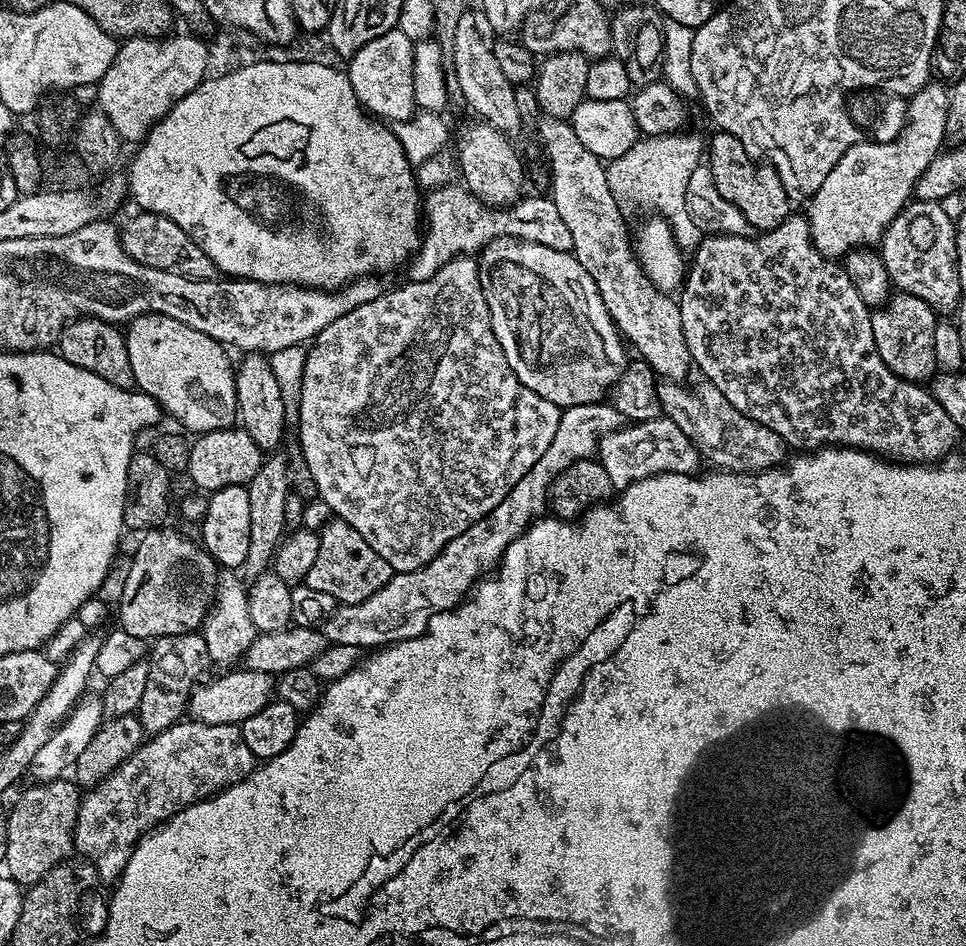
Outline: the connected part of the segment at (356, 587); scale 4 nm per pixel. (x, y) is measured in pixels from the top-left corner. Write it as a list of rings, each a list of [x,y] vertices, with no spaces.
[[[332,518],[329,521],[324,529],[319,529],[318,556],[314,558],[314,566],[310,566],[306,584],[314,590],[330,594],[340,604],[357,604],[370,598],[374,590],[382,590],[382,586],[390,582],[394,569],[390,562],[386,562],[386,558],[382,558],[382,554],[374,550],[374,546],[370,546],[370,542],[366,542],[366,538],[362,538],[362,534],[358,534],[358,530],[354,530],[354,526],[339,518]]]

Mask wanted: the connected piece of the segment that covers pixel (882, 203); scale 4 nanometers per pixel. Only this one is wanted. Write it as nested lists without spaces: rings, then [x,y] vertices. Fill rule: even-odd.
[[[915,92],[907,101],[907,119],[896,140],[861,139],[838,158],[826,182],[811,193],[806,219],[823,256],[844,258],[852,249],[879,245],[892,220],[913,199],[918,178],[942,151],[936,142],[924,138],[920,120],[920,95]]]

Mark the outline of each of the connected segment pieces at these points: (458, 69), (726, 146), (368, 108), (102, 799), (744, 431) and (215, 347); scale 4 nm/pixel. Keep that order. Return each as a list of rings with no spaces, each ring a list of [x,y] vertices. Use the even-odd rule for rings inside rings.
[[[467,10],[462,14],[462,18],[458,21],[458,30],[454,41],[453,56],[450,59],[451,71],[456,72],[458,83],[461,87],[463,103],[468,103],[474,111],[477,112],[477,117],[483,118],[487,123],[494,125],[499,132],[505,134],[513,134],[512,132],[521,131],[522,125],[519,118],[519,109],[515,102],[515,87],[507,80],[506,75],[502,74],[502,69],[498,66],[493,50],[493,41],[487,40],[484,37],[484,28],[486,32],[486,24],[475,16],[472,10]]]
[[[732,132],[715,133],[712,144],[706,148],[706,163],[714,174],[714,182],[718,182],[718,191],[726,202],[734,202],[742,214],[746,214],[746,222],[753,229],[767,230],[777,228],[790,215],[788,199],[790,193],[784,188],[775,167],[759,168],[748,153],[749,145]]]
[[[395,28],[382,34],[381,38],[374,38],[349,57],[346,71],[354,94],[366,112],[394,124],[415,115],[415,45],[415,41]]]
[[[188,718],[157,732],[145,739],[137,751],[108,777],[83,793],[77,810],[76,828],[73,830],[75,851],[85,852],[80,854],[86,857],[99,879],[101,876],[104,880],[115,882],[123,874],[126,862],[130,862],[130,854],[136,849],[136,844],[147,832],[160,827],[175,812],[189,808],[197,800],[205,799],[227,788],[229,784],[243,780],[252,773],[253,767],[254,757],[243,744],[243,736],[237,725],[203,724]]]
[[[662,382],[657,385],[657,395],[663,408],[663,415],[678,424],[696,444],[701,457],[705,461],[713,460],[713,465],[733,472],[758,472],[756,464],[767,464],[769,468],[783,465],[786,460],[784,448],[786,441],[774,430],[746,418],[730,402],[726,402],[726,394],[713,388],[711,383],[704,382],[700,392],[691,392],[680,382]]]
[[[148,313],[146,315],[138,316],[129,324],[126,328],[126,350],[130,354],[130,367],[134,370],[134,378],[139,391],[146,392],[154,397],[159,402],[165,413],[168,412],[181,424],[181,429],[189,428],[193,434],[201,434],[208,431],[218,430],[219,428],[230,428],[233,427],[234,421],[238,416],[238,407],[236,405],[236,388],[235,378],[236,374],[234,371],[234,360],[231,360],[229,349],[225,345],[220,344],[214,338],[210,338],[209,335],[202,334],[202,330],[194,330],[193,327],[186,326],[184,322],[178,322],[177,319],[170,318],[169,315],[154,315]]]

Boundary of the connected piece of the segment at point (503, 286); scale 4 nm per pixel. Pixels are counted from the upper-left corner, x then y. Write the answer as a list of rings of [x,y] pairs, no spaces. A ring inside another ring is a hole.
[[[496,239],[494,242],[481,249],[478,263],[480,266],[480,281],[483,286],[483,296],[488,303],[488,309],[491,316],[491,328],[494,330],[495,337],[498,338],[499,345],[502,346],[503,353],[506,354],[506,360],[510,368],[517,374],[518,380],[530,386],[534,394],[546,398],[546,402],[554,402],[561,410],[568,407],[578,406],[584,403],[594,403],[601,399],[602,394],[611,389],[622,377],[628,367],[630,356],[626,354],[627,345],[619,329],[616,328],[610,314],[603,305],[602,295],[599,294],[598,286],[595,284],[586,268],[578,262],[572,252],[563,252],[562,250],[550,250],[550,246],[542,246],[534,242],[516,239]]]

